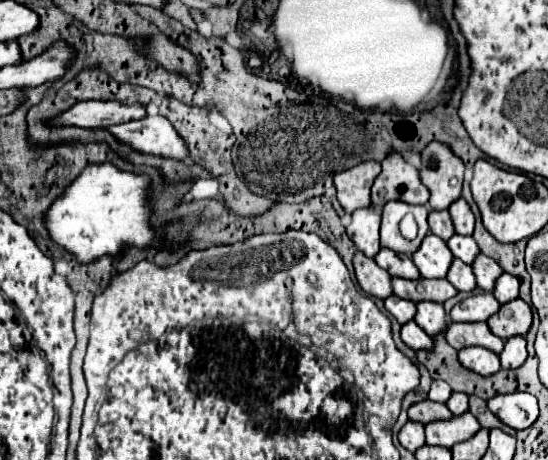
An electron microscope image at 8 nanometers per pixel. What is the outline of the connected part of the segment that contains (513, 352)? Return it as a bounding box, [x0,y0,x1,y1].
[499,336,527,370]

